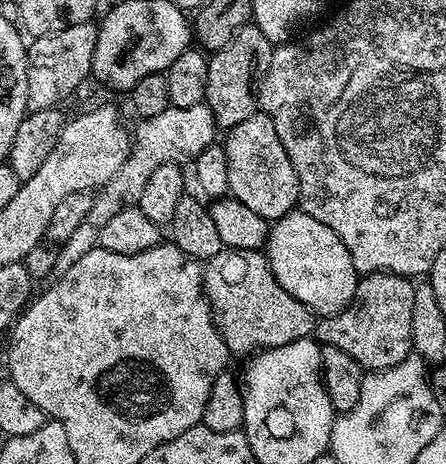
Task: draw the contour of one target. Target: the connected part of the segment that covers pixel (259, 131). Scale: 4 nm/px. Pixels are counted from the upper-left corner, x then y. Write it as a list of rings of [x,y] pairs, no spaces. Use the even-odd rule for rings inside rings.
[[[265,112],[250,114],[238,126],[227,129],[222,147],[225,152],[226,170],[228,171],[228,189],[235,200],[242,206],[254,210],[262,219],[269,222],[281,220],[287,212],[293,211],[300,202],[300,183],[294,170],[294,162],[290,162],[290,154],[286,154],[286,146],[278,139],[278,130],[274,130],[274,122]]]

